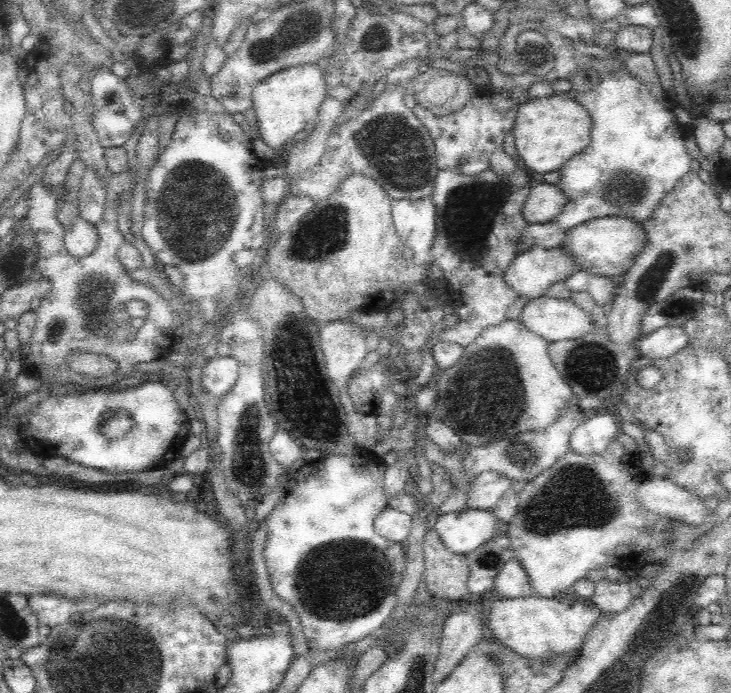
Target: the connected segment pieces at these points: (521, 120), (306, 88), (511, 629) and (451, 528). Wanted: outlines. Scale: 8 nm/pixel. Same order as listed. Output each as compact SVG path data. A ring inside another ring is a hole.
M552 93L548 97L529 99L519 105L513 128L518 156L532 174L558 171L590 144L592 126L590 113L576 98Z
M316 63L302 64L284 68L267 79L255 84L251 103L255 110L260 136L272 148L280 148L292 138L298 139L316 121L320 104L328 96L329 89L325 83L325 74Z
M527 596L513 599L488 598L487 608L485 610L484 620L486 621L487 634L492 638L498 639L502 644L516 651L520 656L533 659L567 659L576 651L580 652L587 632L591 630L592 625L600 618L601 610L594 606L594 603L562 604L556 598L540 598L540 596Z
M464 508L462 511L439 514L434 527L444 546L457 555L467 555L500 533L493 511Z

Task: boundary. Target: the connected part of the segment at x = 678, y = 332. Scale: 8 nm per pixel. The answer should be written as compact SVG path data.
M678 325L661 326L636 340L636 346L642 357L648 359L671 358L689 343L684 327Z

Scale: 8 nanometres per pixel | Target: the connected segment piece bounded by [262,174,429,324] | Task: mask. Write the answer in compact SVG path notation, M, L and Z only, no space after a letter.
M352 174L348 176L347 179L342 182L339 189L332 194L327 200L317 202L316 207L312 208L311 212L306 214L306 217L297 225L292 226L289 230L290 234L284 233L280 234L278 238L274 238L272 244L270 244L270 250L268 250L268 258L262 261L262 264L268 264L266 268L266 274L272 278L280 280L288 290L292 291L295 295L298 295L302 299L302 304L304 305L304 310L308 317L319 323L324 322L336 322L336 320L345 320L347 314L352 311L380 311L389 310L392 305L397 301L400 294L405 293L405 290L412 288L414 285L422 283L422 280L429 274L428 270L424 267L418 267L407 252L404 245L402 245L401 239L396 233L394 222L392 219L392 214L390 214L390 198L388 194L380 188L374 179L364 176L363 174Z

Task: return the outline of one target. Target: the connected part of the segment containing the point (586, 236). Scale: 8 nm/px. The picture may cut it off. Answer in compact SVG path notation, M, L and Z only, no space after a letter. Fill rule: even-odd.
M618 216L588 220L566 231L561 248L576 262L579 270L592 275L621 279L644 250L646 232L642 224Z

